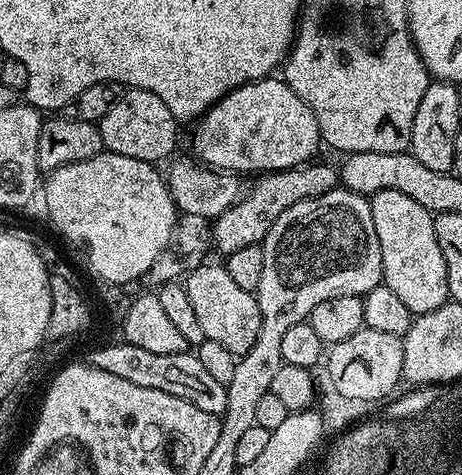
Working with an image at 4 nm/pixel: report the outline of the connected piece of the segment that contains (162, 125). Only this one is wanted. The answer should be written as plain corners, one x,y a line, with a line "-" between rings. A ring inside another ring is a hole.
135,88
125,89
114,104
114,108
110,108
106,116
102,116
98,125
104,150
109,154
130,156
130,160
160,164
163,158
171,159
177,153
175,152
177,120
170,112
170,108
166,108
166,104
162,104
158,96
154,96
154,92

